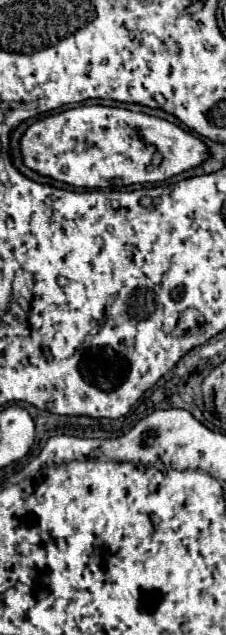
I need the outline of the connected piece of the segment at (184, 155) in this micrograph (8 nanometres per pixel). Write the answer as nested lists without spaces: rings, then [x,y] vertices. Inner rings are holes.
[[[80,105],[40,119],[22,135],[20,147],[30,169],[88,189],[106,189],[114,179],[120,179],[122,185],[158,183],[190,171],[210,157],[206,143],[176,123],[104,105]]]

